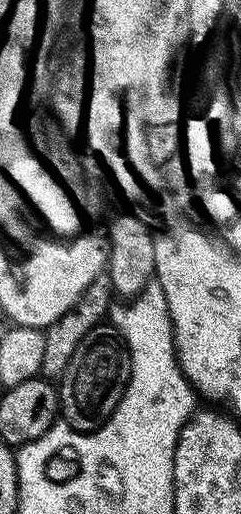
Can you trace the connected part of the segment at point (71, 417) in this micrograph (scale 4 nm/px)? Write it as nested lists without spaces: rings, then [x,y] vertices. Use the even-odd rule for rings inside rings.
[[[110,324],[96,325],[81,343],[77,343],[65,371],[57,379],[62,420],[78,433],[93,433],[100,429],[119,406],[128,376],[129,357],[119,334]]]

